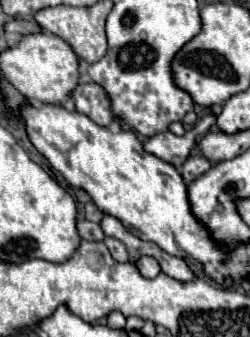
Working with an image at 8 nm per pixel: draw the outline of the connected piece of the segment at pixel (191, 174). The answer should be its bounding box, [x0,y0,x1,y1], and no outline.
[181,154,213,184]

